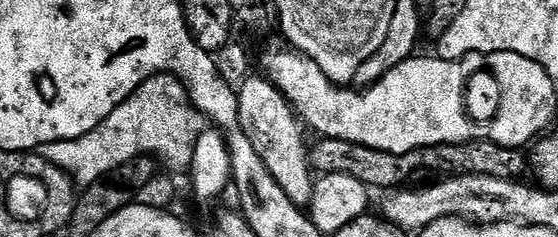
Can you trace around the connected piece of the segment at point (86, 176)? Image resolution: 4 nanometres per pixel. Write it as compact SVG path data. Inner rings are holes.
M158 73L146 77L145 82L134 89L131 96L122 105L117 106L115 111L111 111L111 115L106 121L102 121L99 127L95 127L87 135L74 141L47 143L41 146L39 152L53 165L58 165L60 169L65 170L81 187L94 185L101 178L108 177L112 169L118 169L123 163L146 155L152 155L161 163L166 161L173 169L188 170L193 163L195 143L203 131L201 121L203 122L203 115L189 100L189 92L185 89L184 83L169 73Z

